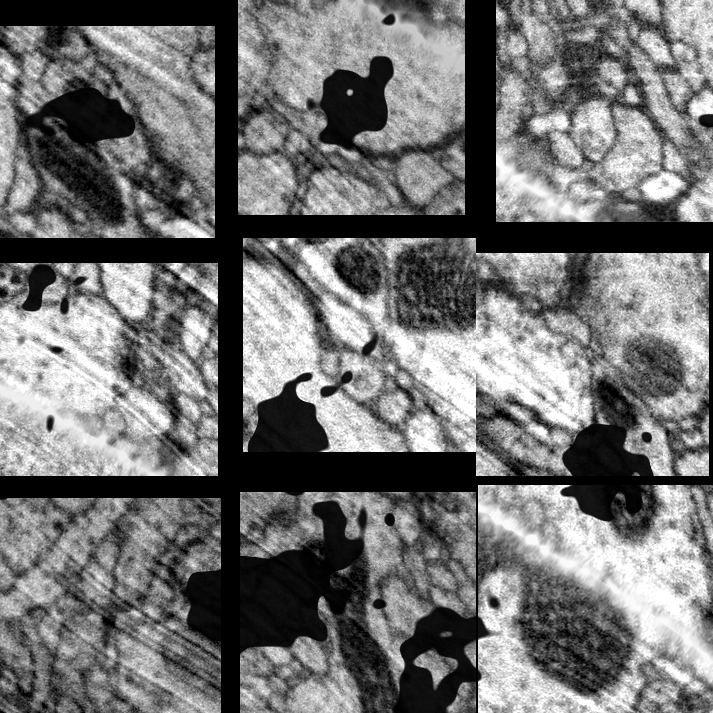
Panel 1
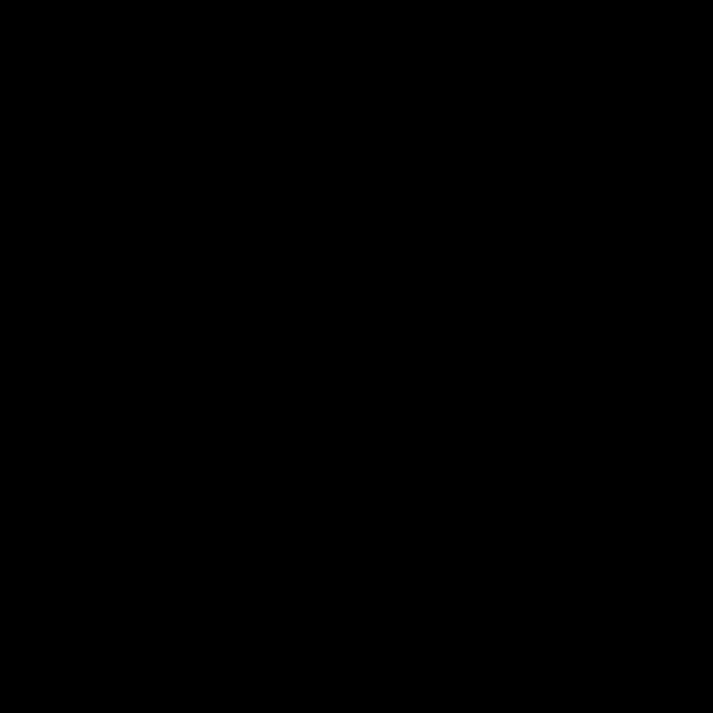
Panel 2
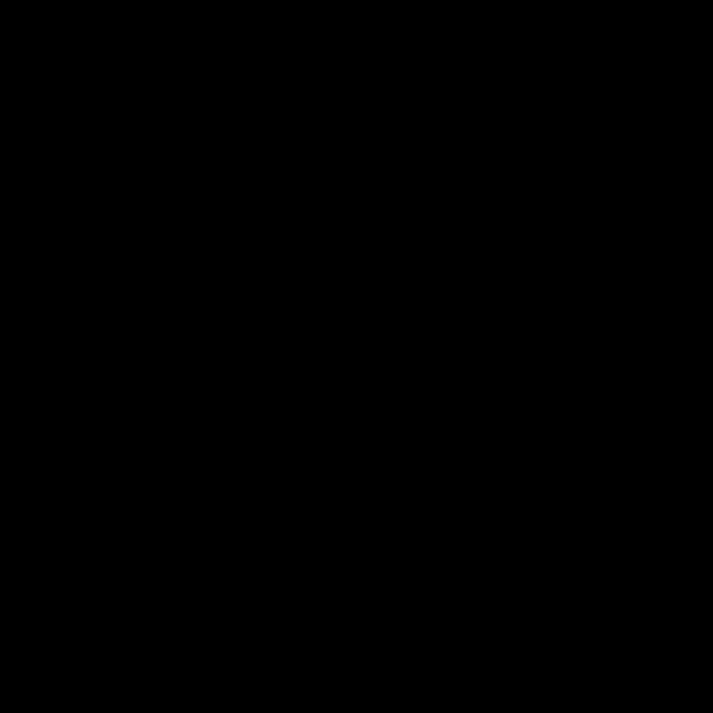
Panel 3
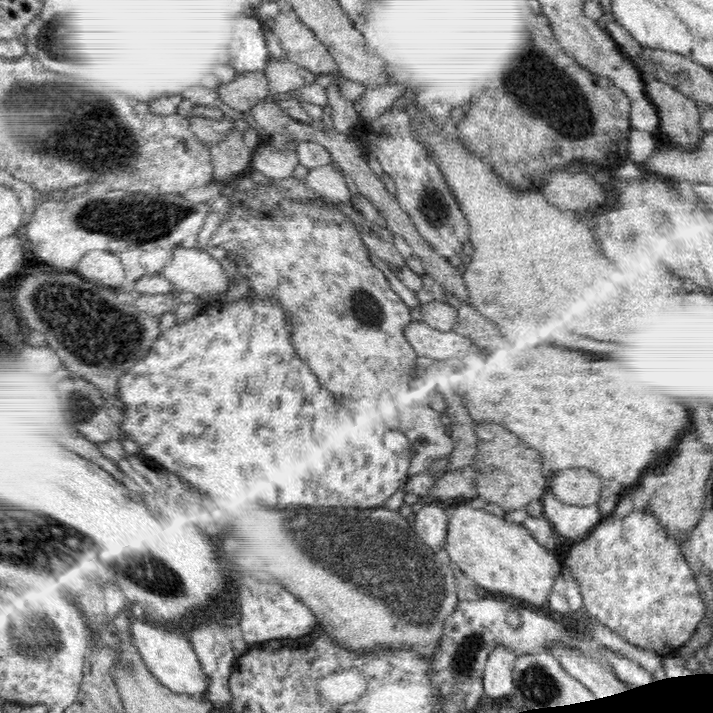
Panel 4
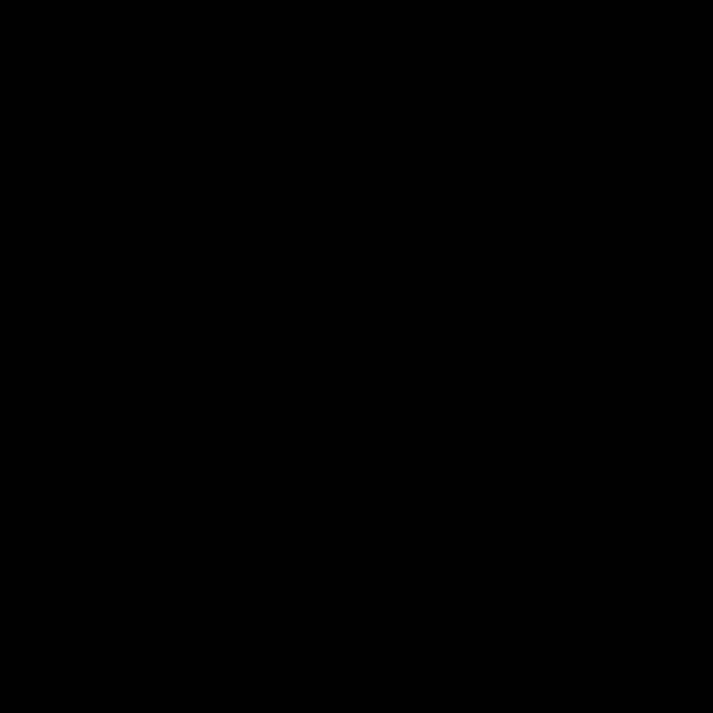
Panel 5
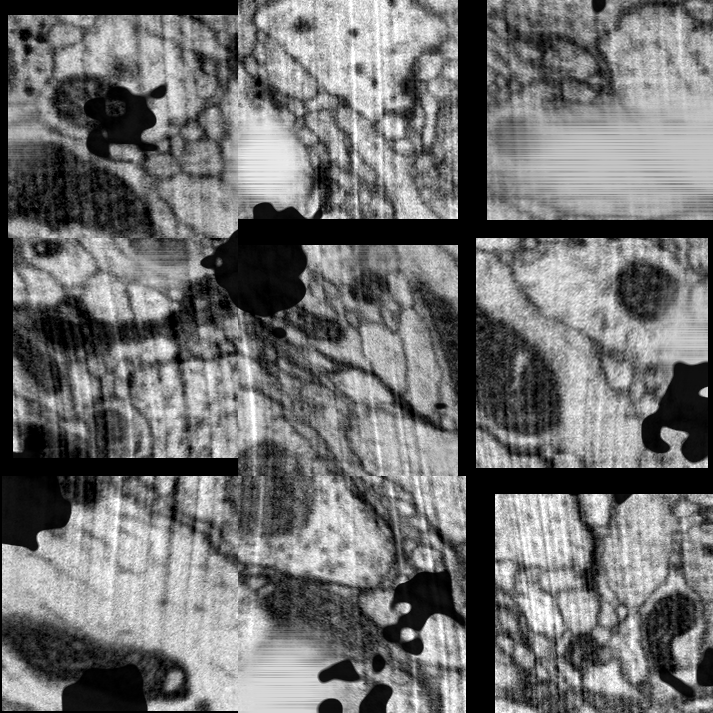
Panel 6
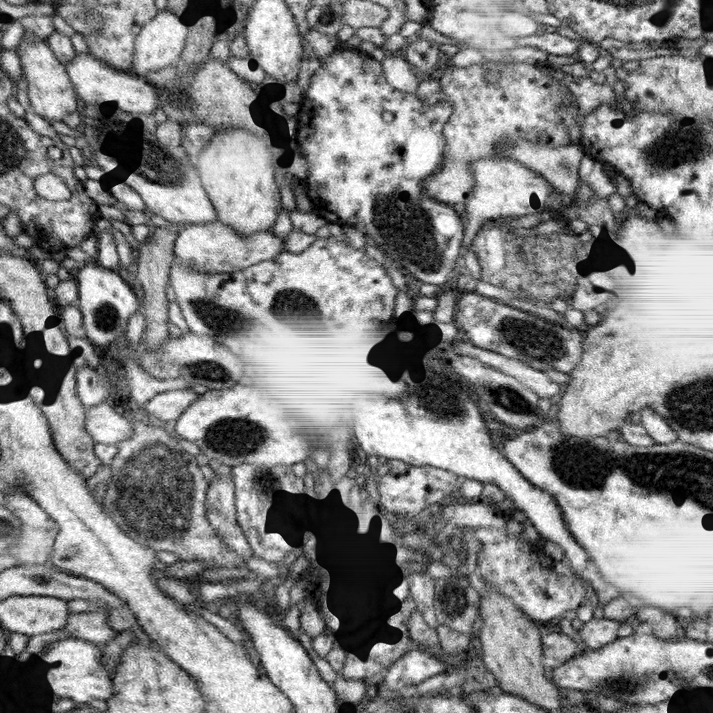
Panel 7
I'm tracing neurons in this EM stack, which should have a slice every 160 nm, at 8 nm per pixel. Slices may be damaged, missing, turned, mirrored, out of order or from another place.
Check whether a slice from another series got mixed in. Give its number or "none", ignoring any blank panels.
7

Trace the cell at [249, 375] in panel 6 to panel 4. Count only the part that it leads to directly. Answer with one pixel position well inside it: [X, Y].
[194, 271]

